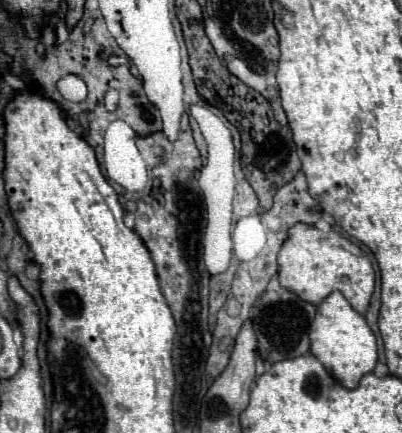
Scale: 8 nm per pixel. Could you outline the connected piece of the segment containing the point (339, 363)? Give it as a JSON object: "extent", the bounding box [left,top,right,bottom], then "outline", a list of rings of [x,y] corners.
{"extent":[310,292,378,388],"outline":[[[332,292],[318,304],[316,318],[310,326],[310,352],[346,388],[356,388],[360,378],[372,372],[378,362],[378,346],[372,328],[340,292]]]}

